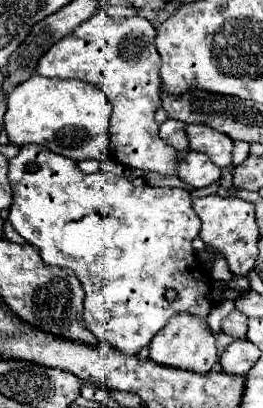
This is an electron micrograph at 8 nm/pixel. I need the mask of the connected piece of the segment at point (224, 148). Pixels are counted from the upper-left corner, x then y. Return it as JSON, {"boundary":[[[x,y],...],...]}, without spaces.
{"boundary":[[[188,124],[186,134],[190,140],[190,148],[204,152],[212,158],[212,162],[220,168],[232,166],[232,146],[234,142],[226,136],[220,134],[208,126],[202,124]]]}

